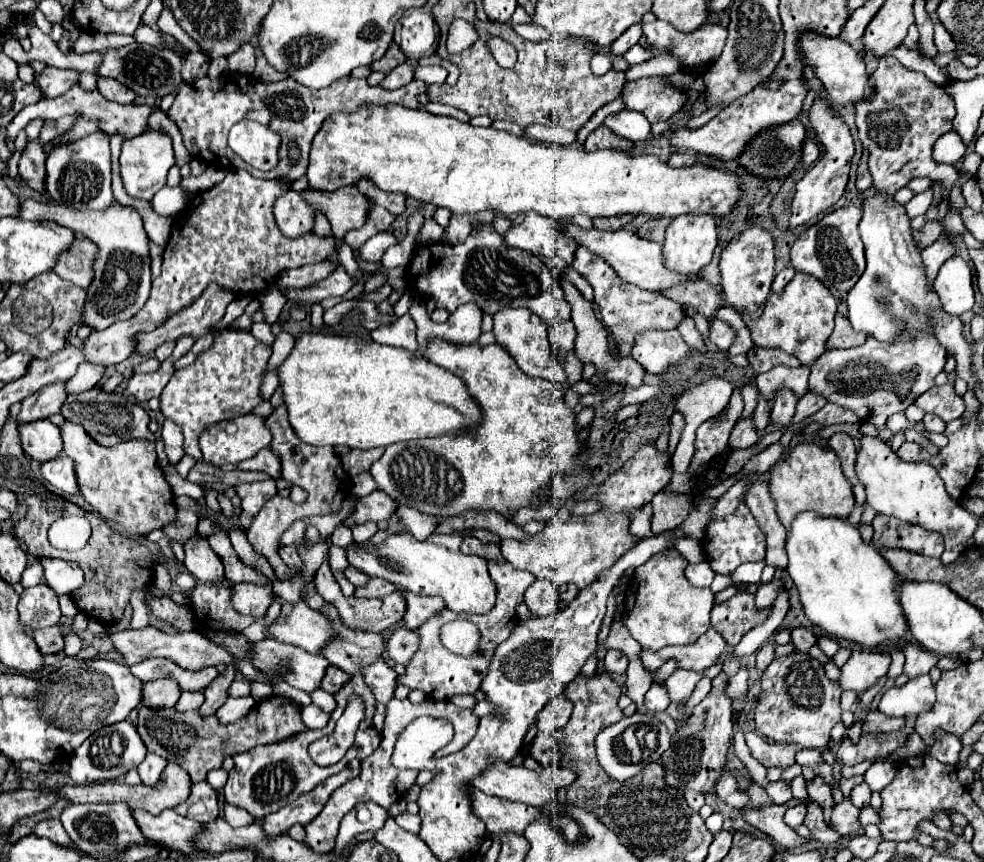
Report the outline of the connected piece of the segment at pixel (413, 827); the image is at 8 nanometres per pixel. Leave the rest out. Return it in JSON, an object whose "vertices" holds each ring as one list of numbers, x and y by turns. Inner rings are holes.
{"vertices":[[408,812,398,814,398,816,396,816,396,824,398,824,402,830,408,830,408,832,414,832,414,834,420,832,420,818,414,816,414,814,408,814]]}

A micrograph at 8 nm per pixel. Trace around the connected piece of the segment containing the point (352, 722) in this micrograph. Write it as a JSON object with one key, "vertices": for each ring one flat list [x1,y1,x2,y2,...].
{"vertices":[[352,698,344,714,336,722,334,732,312,742,308,747,312,760,322,767,337,763,354,743,354,734,358,730,362,716,364,716,364,706,360,698]]}

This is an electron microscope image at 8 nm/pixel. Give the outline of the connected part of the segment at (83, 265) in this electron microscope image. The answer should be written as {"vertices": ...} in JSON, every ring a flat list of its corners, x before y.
{"vertices":[[76,234,76,242,72,242,72,250,64,250,56,260,56,274,64,280,80,288,88,288,92,284,92,262,96,256,96,246,88,242,88,238]]}

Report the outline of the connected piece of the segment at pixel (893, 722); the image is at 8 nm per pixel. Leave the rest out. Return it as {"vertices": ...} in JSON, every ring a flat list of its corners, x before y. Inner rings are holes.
{"vertices":[[870,712,868,718,866,718,866,724,864,724,864,730,872,732,872,734,888,734,888,732,894,732,898,730,900,726,904,726,904,718,890,718,890,716,884,716,882,712]]}

